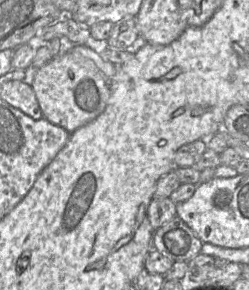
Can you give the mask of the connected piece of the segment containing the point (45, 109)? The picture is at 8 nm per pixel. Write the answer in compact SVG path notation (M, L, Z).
M65 52L40 67L32 83L43 117L70 134L98 117L110 97L109 80L94 62L78 53Z

